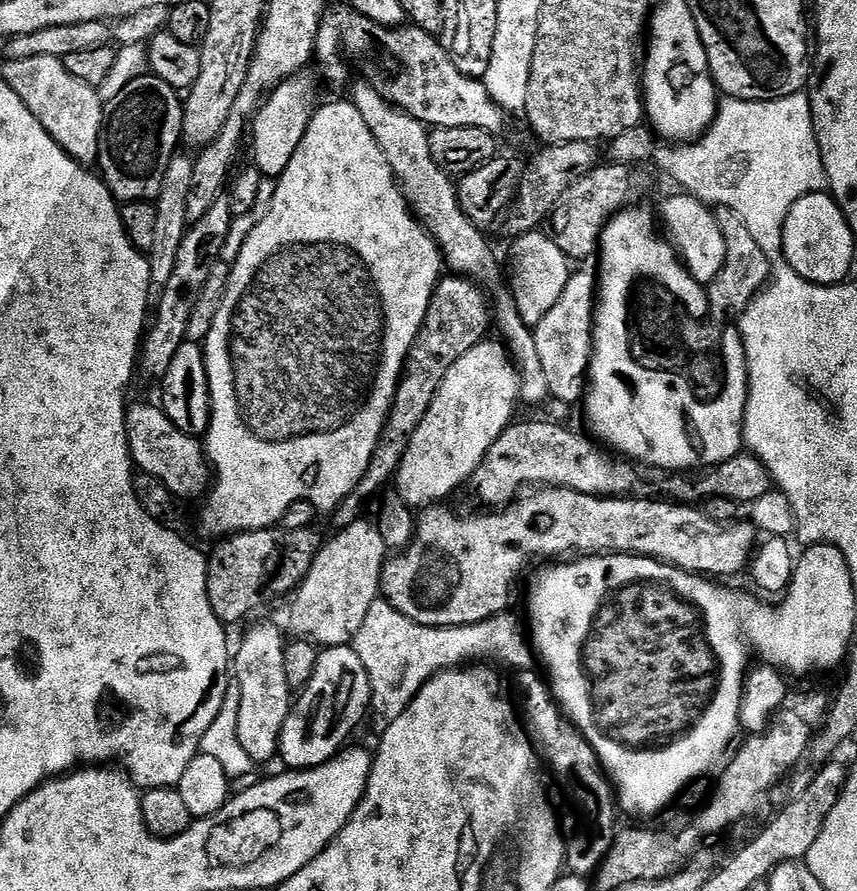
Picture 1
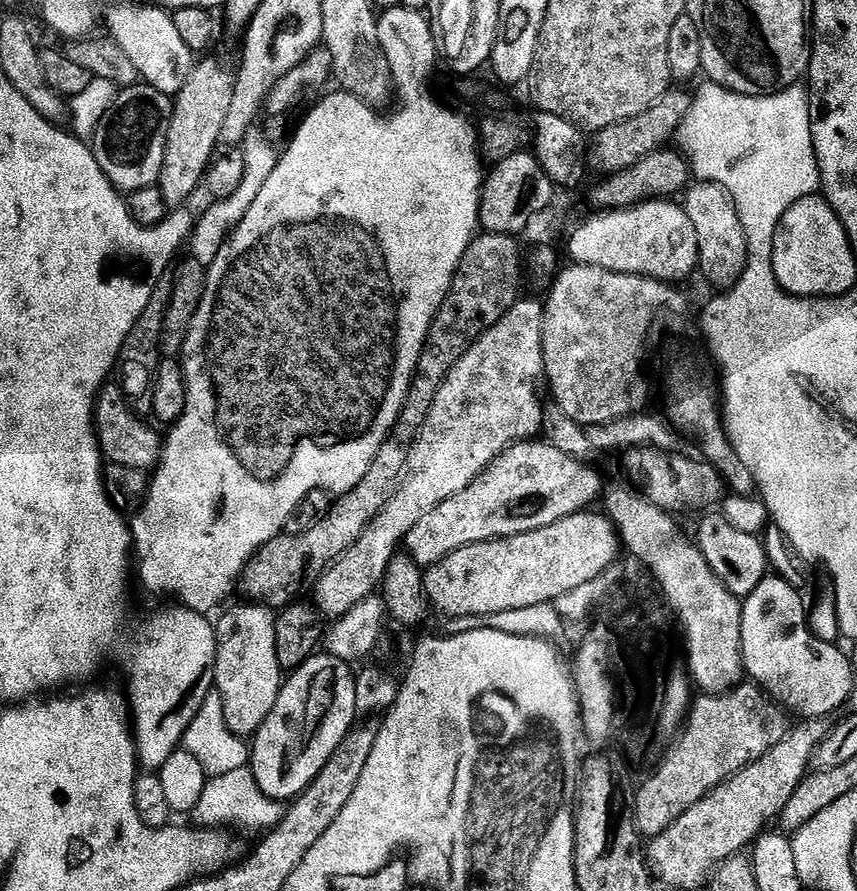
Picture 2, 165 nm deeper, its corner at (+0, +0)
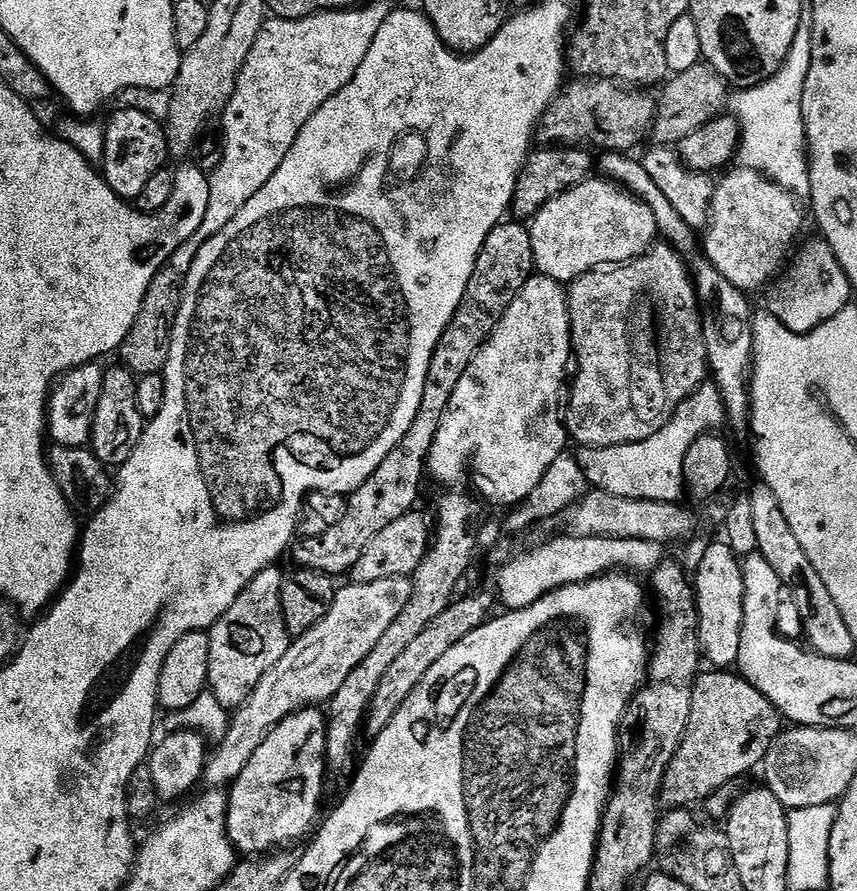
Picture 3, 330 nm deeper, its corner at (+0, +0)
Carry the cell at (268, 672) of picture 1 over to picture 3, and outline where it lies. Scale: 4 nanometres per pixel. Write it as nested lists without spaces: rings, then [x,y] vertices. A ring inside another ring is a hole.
[[[273,566],[259,572],[244,587],[242,594],[238,594],[234,606],[230,606],[230,610],[226,610],[226,614],[222,614],[222,618],[218,618],[218,622],[212,625],[208,632],[210,642],[208,688],[214,694],[214,698],[218,698],[218,702],[222,702],[222,706],[226,709],[241,708],[246,698],[250,698],[254,686],[262,682],[262,674],[266,674],[266,670],[270,670],[270,666],[274,666],[274,662],[278,662],[278,658],[282,658],[282,654],[286,654],[288,649],[290,637],[286,630],[286,622],[282,618],[282,602],[280,601],[285,573],[279,572],[278,569],[279,567]]]

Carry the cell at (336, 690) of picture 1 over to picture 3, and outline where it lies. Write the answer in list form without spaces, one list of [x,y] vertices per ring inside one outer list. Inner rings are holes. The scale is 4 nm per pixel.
[[[316,706],[303,708],[301,712],[287,716],[278,727],[269,732],[262,746],[254,750],[254,758],[246,762],[246,770],[242,770],[242,774],[238,774],[238,778],[227,789],[228,837],[237,853],[248,858],[259,858],[277,850],[287,849],[295,840],[302,839],[304,835],[307,837],[313,831],[321,815],[320,799],[324,796],[327,733],[328,721],[325,713]]]

